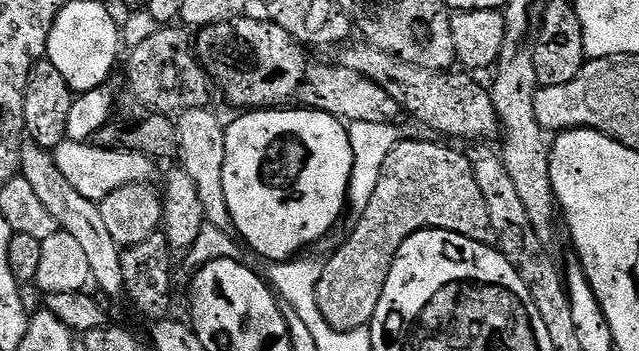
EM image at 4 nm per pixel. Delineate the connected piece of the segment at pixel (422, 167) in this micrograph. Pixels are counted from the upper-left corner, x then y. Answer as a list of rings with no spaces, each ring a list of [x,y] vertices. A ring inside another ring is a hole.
[[[402,140],[395,144],[395,148],[391,148],[387,160],[383,160],[379,184],[375,184],[371,204],[367,204],[367,208],[356,219],[357,227],[350,232],[349,239],[330,256],[329,263],[326,261],[322,265],[317,281],[317,304],[323,320],[327,320],[331,328],[359,330],[368,327],[369,321],[375,316],[375,308],[379,308],[379,296],[383,296],[383,284],[391,272],[391,264],[399,248],[420,230],[450,230],[459,236],[467,236],[467,240],[496,243],[491,216],[487,216],[487,200],[483,200],[483,192],[475,180],[470,155],[460,154],[444,146],[449,145],[444,141],[433,141],[437,142]]]

